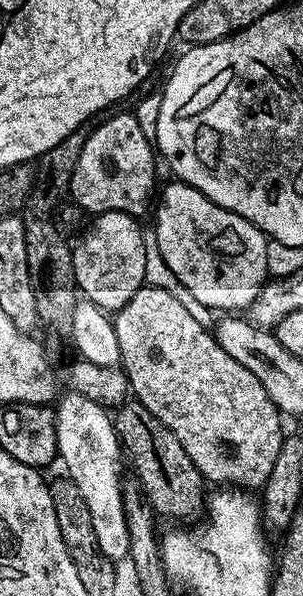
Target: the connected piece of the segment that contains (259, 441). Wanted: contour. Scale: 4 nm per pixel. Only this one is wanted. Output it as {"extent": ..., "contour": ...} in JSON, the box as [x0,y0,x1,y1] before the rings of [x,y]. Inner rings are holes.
{"extent":[113,285,285,488],"contour":[[[142,285],[131,300],[114,311],[113,321],[117,344],[121,348],[121,366],[126,371],[130,393],[137,396],[138,405],[144,406],[177,440],[193,460],[208,483],[230,484],[235,488],[261,488],[277,464],[277,452],[285,437],[279,423],[281,413],[275,406],[261,380],[239,364],[215,340],[210,329],[197,324],[180,301],[163,288]]]}

